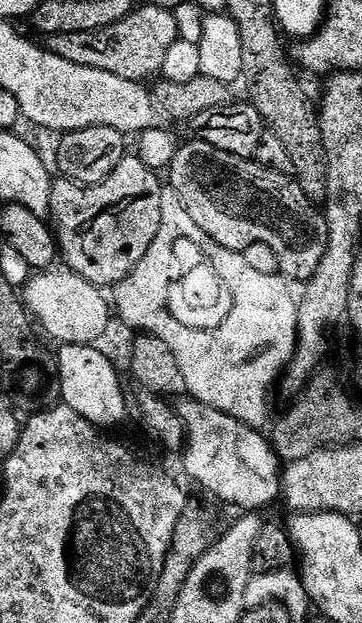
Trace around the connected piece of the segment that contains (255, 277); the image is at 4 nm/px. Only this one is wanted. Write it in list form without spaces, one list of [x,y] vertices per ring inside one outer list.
[[[167,188],[161,196],[161,228],[141,264],[114,287],[114,309],[135,332],[157,336],[157,340],[165,340],[165,344],[173,348],[173,356],[177,356],[177,364],[194,401],[217,408],[247,426],[263,428],[271,410],[271,389],[274,386],[276,389],[299,345],[297,294],[291,291],[292,283],[281,273],[257,272],[243,252],[227,250],[227,282],[231,282],[231,290],[235,290],[235,307],[230,312],[235,322],[214,332],[183,330],[171,319],[171,314],[167,314],[167,266],[171,266],[171,242],[178,234],[191,234],[202,246],[215,243],[197,228],[177,192]]]

